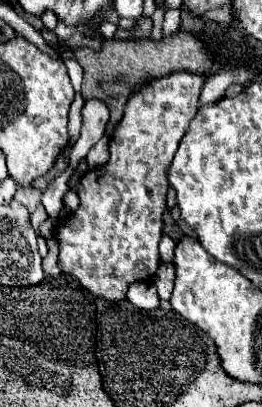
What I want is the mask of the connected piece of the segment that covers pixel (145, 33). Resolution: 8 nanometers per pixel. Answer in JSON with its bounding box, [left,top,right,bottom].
[114,17,152,39]

